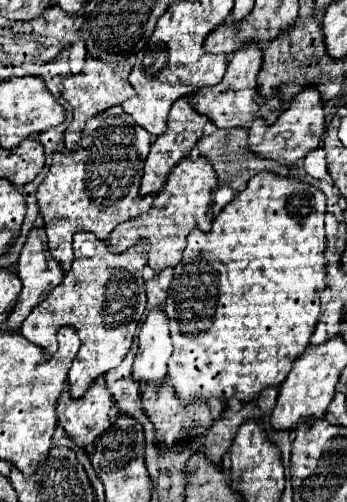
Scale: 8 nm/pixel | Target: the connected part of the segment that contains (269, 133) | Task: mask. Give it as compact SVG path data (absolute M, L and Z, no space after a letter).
M309 87L309 89L303 89L293 99L289 109L279 115L275 125L267 127L261 119L255 119L251 123L251 129L249 129L249 149L251 149L251 153L261 155L265 159L275 159L275 161L283 159L289 165L293 165L295 161L303 159L309 151L319 147L323 133L325 133L325 113L323 113L321 95L319 95L317 89Z

